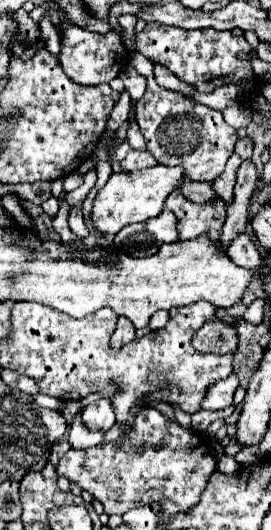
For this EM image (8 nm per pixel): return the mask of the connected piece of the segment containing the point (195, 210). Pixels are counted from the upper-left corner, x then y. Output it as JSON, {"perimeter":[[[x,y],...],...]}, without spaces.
{"perimeter":[[[174,190],[166,198],[166,208],[172,210],[178,218],[180,240],[190,240],[200,234],[208,234],[212,240],[220,238],[220,230],[226,218],[226,206],[222,200],[212,204],[194,204],[182,196],[180,190]]]}

